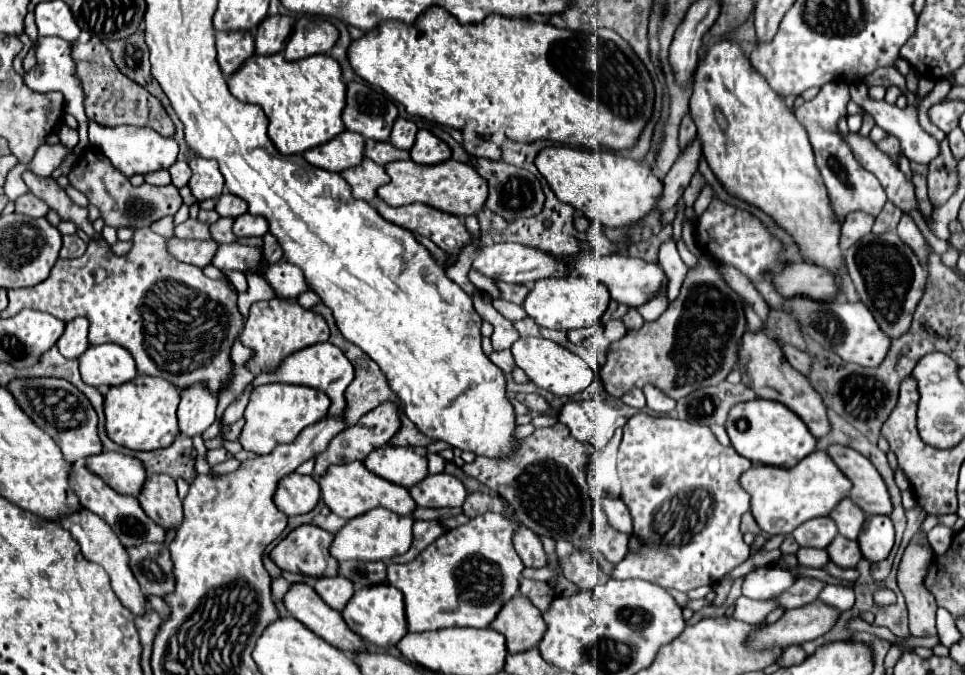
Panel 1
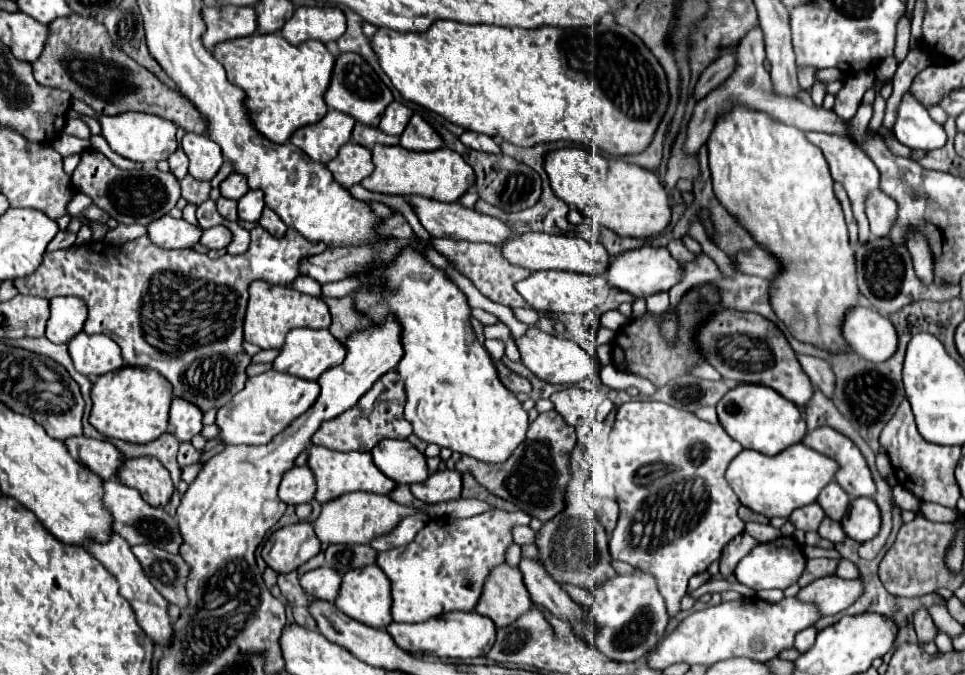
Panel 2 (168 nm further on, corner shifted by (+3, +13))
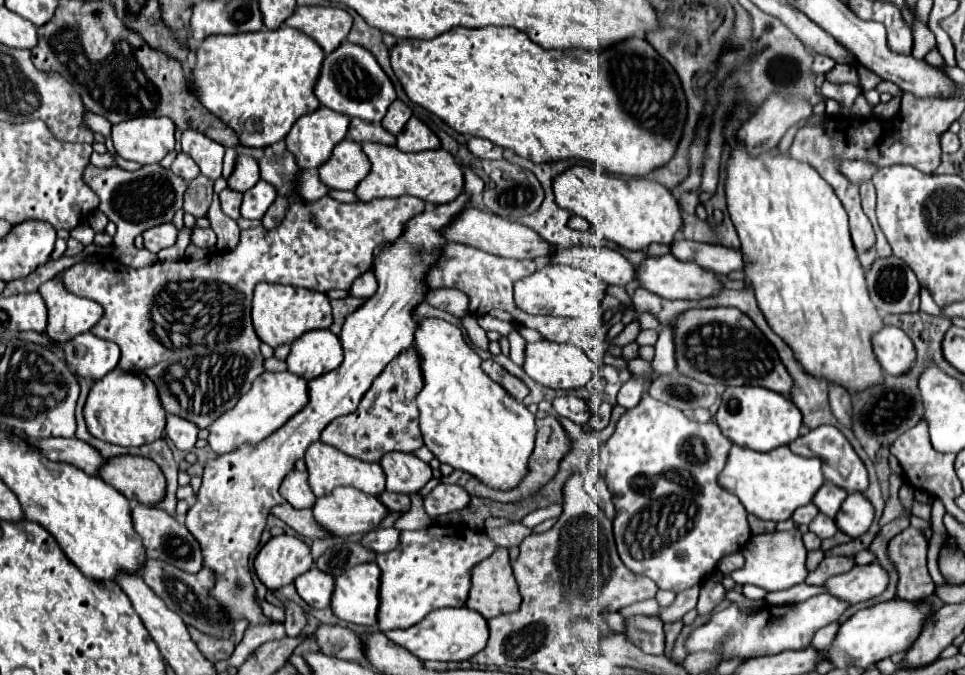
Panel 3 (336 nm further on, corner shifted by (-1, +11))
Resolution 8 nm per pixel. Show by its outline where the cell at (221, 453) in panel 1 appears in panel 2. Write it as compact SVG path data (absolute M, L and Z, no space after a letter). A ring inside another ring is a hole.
M188 442L188 444L180 444L180 450L178 450L178 462L180 462L180 466L184 468L186 464L198 462L198 460L202 458L202 454L204 454L204 450L196 450L190 442Z

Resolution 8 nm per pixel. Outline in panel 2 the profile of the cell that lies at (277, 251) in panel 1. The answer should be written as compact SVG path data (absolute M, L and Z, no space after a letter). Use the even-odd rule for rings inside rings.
M264 208L262 212L262 218L258 220L258 224L262 228L266 228L274 238L282 238L286 234L286 224L280 220L280 216L276 216L276 212L272 212L270 208Z

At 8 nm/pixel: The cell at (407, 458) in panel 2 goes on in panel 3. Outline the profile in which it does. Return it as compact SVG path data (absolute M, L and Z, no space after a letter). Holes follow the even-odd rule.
M388 452L380 460L380 466L386 474L386 490L396 494L416 494L432 478L430 466L414 454Z

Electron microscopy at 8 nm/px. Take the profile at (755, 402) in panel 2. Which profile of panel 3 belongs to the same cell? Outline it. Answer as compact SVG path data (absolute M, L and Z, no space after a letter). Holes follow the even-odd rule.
M740 386L740 388L726 388L722 392L716 422L722 434L734 444L756 452L768 452L774 450L776 446L786 446L800 436L802 414L782 394L764 390L760 386Z

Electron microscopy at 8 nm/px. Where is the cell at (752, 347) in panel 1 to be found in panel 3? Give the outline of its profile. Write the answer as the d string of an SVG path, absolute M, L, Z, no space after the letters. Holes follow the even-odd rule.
M706 308L706 310L686 310L678 314L672 322L674 326L674 346L676 346L676 368L680 374L698 380L702 384L724 384L724 386L764 386L788 398L788 388L792 388L792 378L788 376L784 364L780 362L774 346L760 334L752 320L736 308Z

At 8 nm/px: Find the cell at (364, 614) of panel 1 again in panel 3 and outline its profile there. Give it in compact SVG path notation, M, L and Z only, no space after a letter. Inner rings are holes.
M376 562L360 564L336 578L332 592L332 612L350 624L376 626L380 568Z

